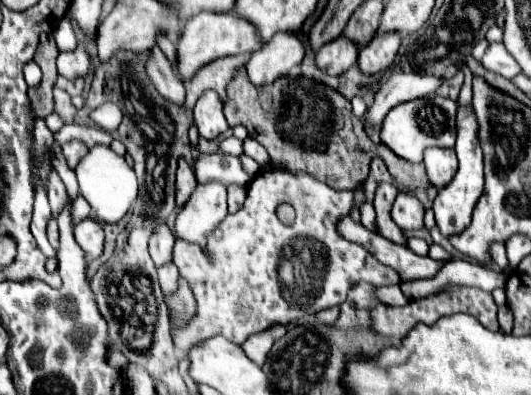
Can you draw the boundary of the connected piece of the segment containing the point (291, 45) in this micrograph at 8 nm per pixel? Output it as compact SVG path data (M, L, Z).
M279 33L263 47L251 53L247 73L253 85L273 83L277 77L287 75L305 57L305 43L295 33Z

